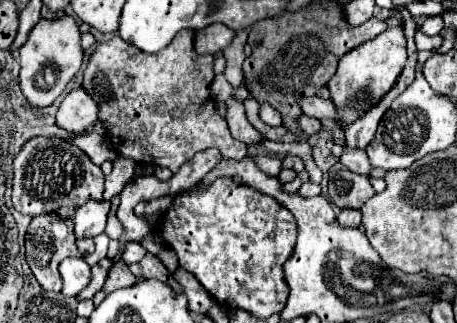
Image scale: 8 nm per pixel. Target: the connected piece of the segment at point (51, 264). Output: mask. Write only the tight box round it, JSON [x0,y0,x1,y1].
[26,214,80,292]

